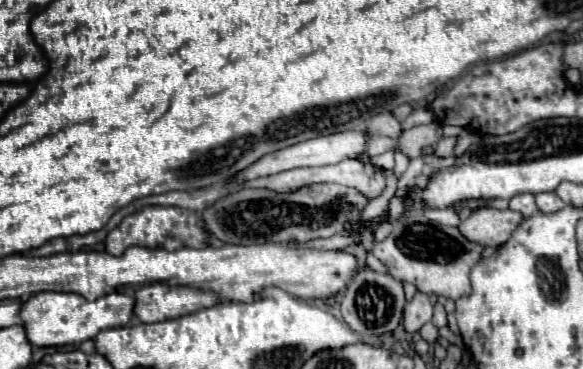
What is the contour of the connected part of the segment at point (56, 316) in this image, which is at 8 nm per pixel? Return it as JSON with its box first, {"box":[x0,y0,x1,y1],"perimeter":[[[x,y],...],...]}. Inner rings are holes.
{"box":[19,292,133,346],"perimeter":[[[37,292],[21,304],[19,316],[31,346],[79,346],[81,342],[95,338],[101,330],[129,324],[133,320],[133,298],[125,294],[109,294],[89,302],[79,294]]]}

